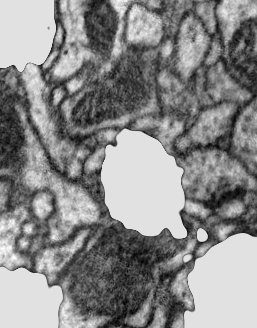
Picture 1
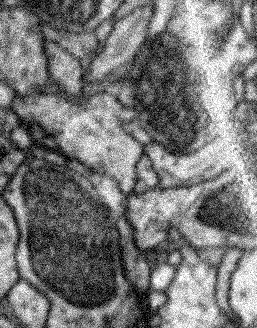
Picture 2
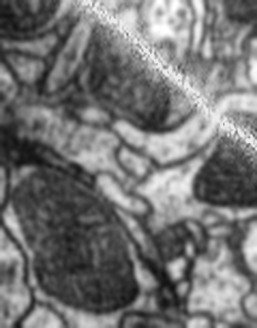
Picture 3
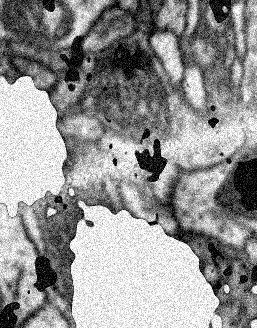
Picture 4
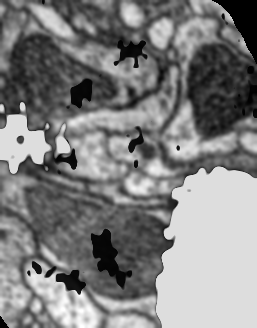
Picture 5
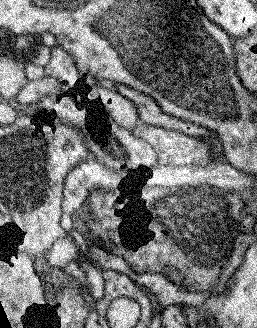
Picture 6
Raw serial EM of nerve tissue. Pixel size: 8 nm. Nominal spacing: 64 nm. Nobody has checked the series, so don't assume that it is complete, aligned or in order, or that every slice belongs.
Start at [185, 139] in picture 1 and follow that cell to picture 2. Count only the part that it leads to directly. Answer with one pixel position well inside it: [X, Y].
[66, 70]

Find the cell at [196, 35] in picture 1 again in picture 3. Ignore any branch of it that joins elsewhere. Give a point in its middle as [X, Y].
[69, 59]

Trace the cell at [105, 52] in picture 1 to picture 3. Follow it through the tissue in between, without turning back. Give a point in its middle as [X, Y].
[166, 12]

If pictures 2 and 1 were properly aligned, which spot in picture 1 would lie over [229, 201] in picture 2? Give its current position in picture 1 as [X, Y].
[15, 149]

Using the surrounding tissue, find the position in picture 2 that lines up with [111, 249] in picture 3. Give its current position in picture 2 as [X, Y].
[105, 251]

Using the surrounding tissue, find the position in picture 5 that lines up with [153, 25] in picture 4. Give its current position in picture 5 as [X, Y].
[40, 11]

